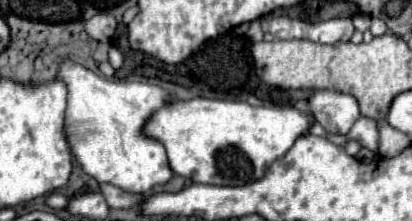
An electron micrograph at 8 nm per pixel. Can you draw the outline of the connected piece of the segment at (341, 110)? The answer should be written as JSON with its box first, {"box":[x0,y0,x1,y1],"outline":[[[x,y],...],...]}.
{"box":[308,91,360,135],"outline":[[[314,91],[308,105],[318,123],[332,135],[346,135],[360,117],[356,99],[338,91]]]}

